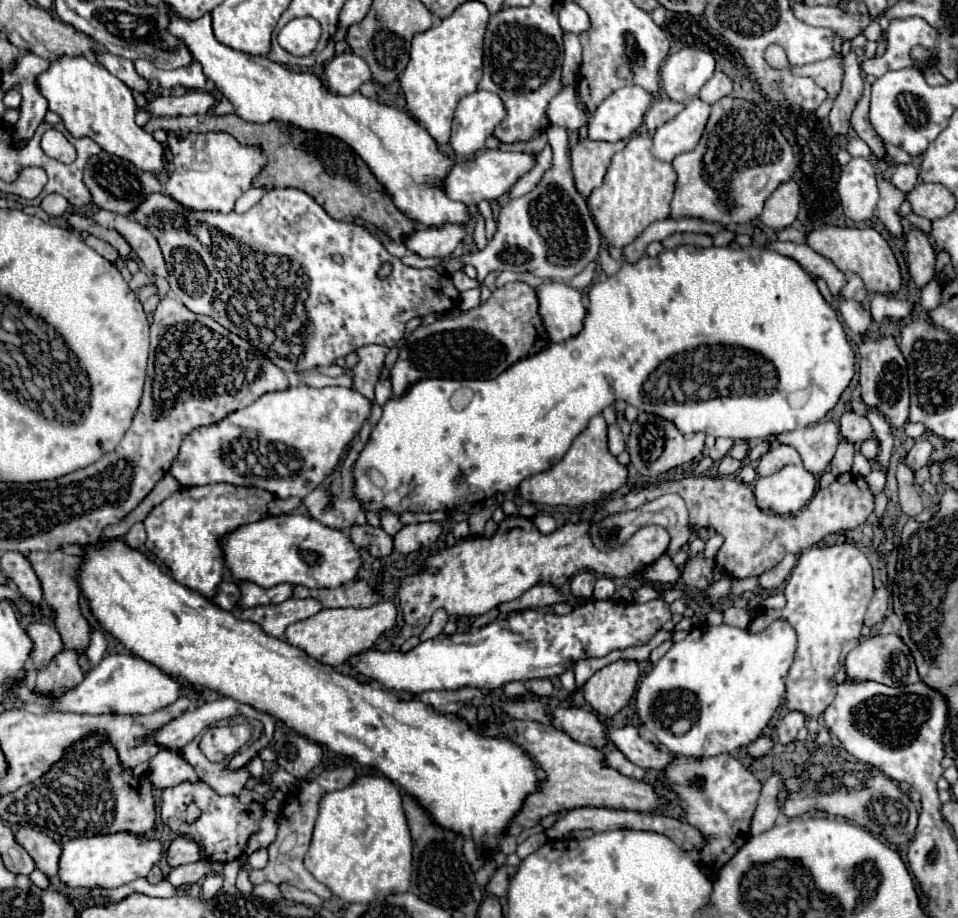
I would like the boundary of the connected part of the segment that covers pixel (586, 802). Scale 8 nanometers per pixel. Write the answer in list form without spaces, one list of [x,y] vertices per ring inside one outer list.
[[[511,719],[503,725],[487,723],[485,727],[487,735],[507,735],[515,743],[519,743],[537,763],[547,773],[547,779],[539,785],[539,791],[529,795],[523,811],[515,817],[513,825],[509,827],[507,833],[519,835],[523,829],[531,829],[541,823],[541,819],[559,813],[559,811],[571,811],[577,807],[611,807],[611,809],[633,809],[633,811],[655,811],[655,809],[665,809],[667,799],[655,793],[655,787],[647,781],[637,781],[631,779],[613,767],[607,767],[605,755],[591,747],[583,745],[579,741],[573,741],[565,731],[553,727],[553,725],[543,725],[535,721],[521,721],[521,719]]]

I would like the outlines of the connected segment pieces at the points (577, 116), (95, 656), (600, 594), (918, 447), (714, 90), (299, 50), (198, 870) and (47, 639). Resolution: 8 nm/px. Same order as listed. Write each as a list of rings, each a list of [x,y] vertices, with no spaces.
[[[575,85],[563,87],[559,95],[555,95],[547,107],[547,119],[553,125],[561,125],[565,129],[579,129],[587,121],[587,111],[579,101]]]
[[[93,631],[93,633],[91,633],[91,643],[89,643],[89,647],[87,647],[87,657],[89,657],[89,661],[91,661],[93,665],[99,665],[101,659],[103,659],[103,655],[105,655],[105,649],[107,649],[107,641],[105,641],[103,633],[101,633],[101,631]]]
[[[609,577],[597,579],[595,593],[593,593],[595,599],[611,599],[613,593],[615,593],[615,581],[613,581],[613,579],[609,579]]]
[[[919,441],[913,445],[913,449],[907,453],[905,457],[905,463],[917,471],[921,467],[925,467],[929,463],[929,457],[931,457],[931,451],[933,451],[933,445],[929,441]]]
[[[717,71],[717,73],[715,73],[715,75],[701,87],[699,97],[701,97],[705,103],[713,105],[713,103],[717,103],[719,99],[731,95],[731,89],[733,89],[731,79],[729,79],[725,73]]]
[[[297,17],[289,21],[277,35],[279,45],[289,51],[291,55],[305,57],[309,55],[321,37],[321,27],[315,19],[311,17]]]
[[[201,859],[201,861],[195,861],[195,863],[183,865],[183,867],[173,867],[171,873],[169,873],[169,879],[173,881],[175,887],[179,887],[181,883],[197,883],[209,871],[223,873],[223,865],[207,861],[207,859]]]
[[[31,623],[27,627],[27,635],[33,641],[33,653],[31,653],[31,661],[37,669],[47,667],[47,663],[51,663],[51,659],[63,651],[63,641],[61,635],[57,633],[57,629],[49,623]]]

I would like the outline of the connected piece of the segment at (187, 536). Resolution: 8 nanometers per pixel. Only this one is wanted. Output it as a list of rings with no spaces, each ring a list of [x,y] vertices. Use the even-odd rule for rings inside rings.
[[[229,483],[189,487],[173,493],[151,509],[145,519],[147,549],[153,551],[169,569],[177,583],[213,599],[223,577],[223,555],[219,539],[239,525],[253,523],[271,515],[293,513],[301,505],[299,497],[279,499],[269,491],[255,487],[237,487]]]

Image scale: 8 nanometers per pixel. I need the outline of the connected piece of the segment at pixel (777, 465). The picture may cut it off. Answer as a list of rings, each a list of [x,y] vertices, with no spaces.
[[[773,443],[769,453],[765,453],[759,459],[757,475],[759,477],[767,477],[767,475],[773,475],[775,471],[783,469],[785,465],[799,465],[799,463],[801,463],[801,457],[799,457],[799,453],[791,445]]]

